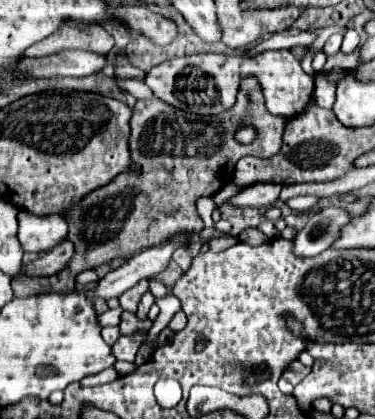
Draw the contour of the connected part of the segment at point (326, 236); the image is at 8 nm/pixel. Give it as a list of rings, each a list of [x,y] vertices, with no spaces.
[[[339,207],[319,209],[307,221],[307,225],[301,231],[297,231],[295,239],[291,239],[293,255],[305,259],[305,257],[313,257],[313,255],[321,253],[323,249],[327,249],[331,245],[331,241],[335,239],[335,233],[339,233],[339,229],[349,219],[351,217]]]

